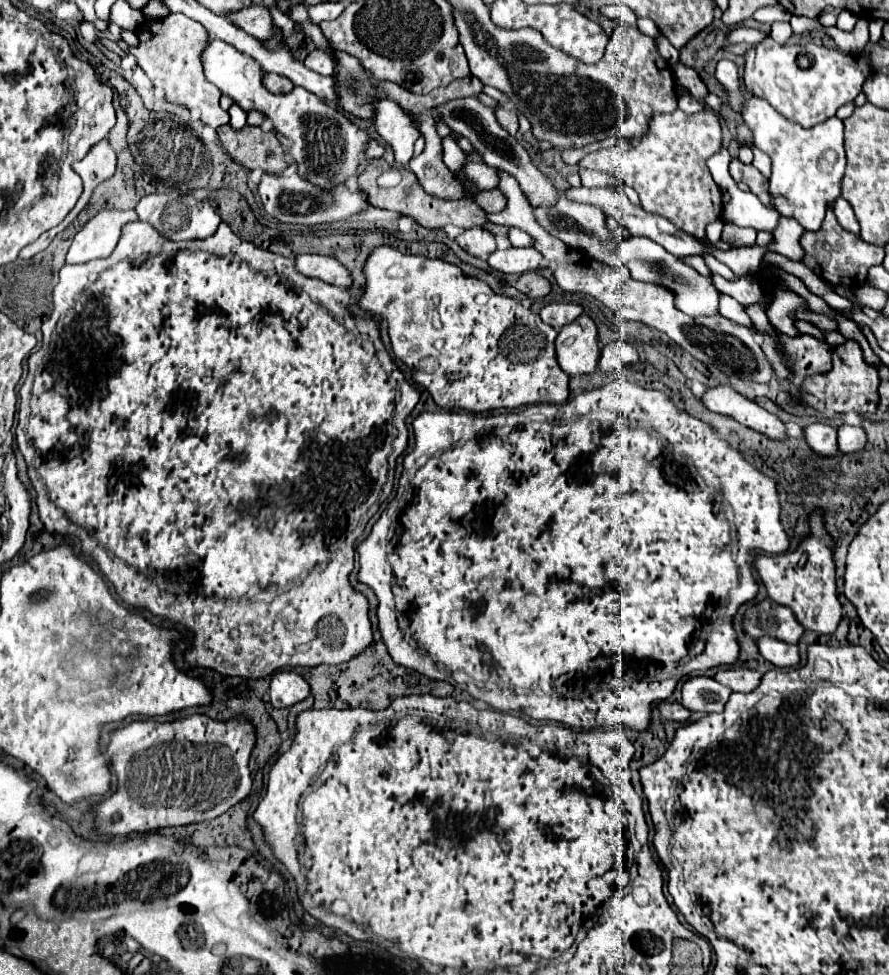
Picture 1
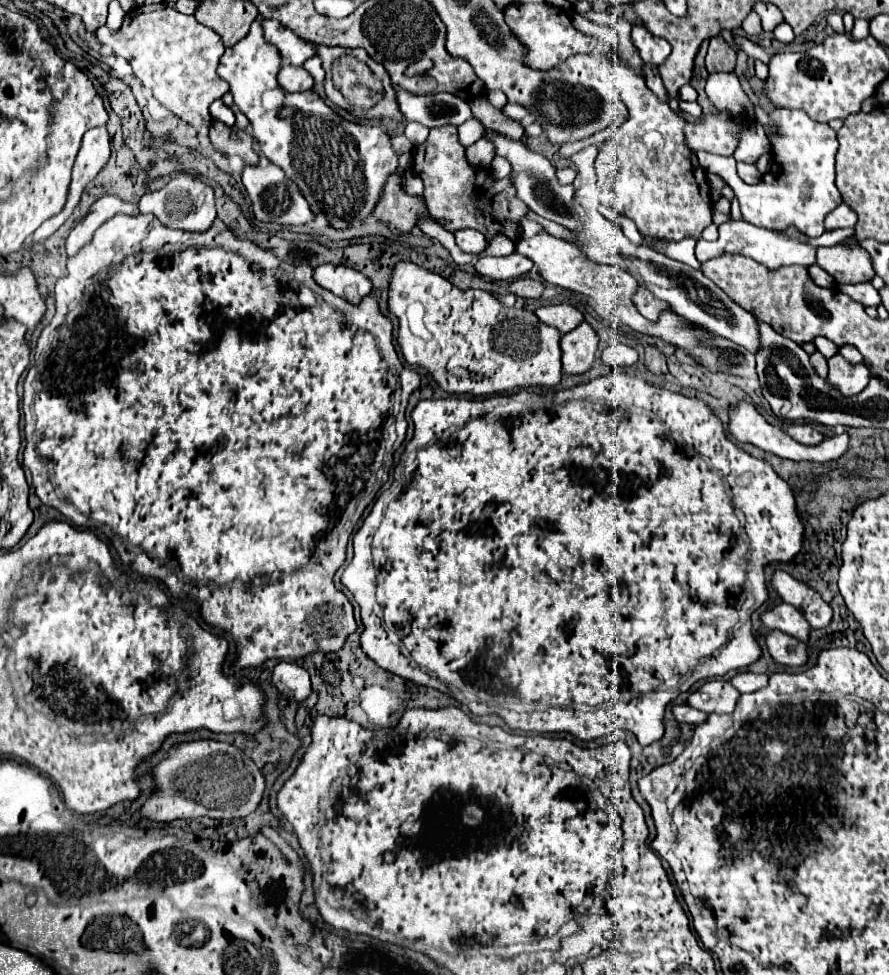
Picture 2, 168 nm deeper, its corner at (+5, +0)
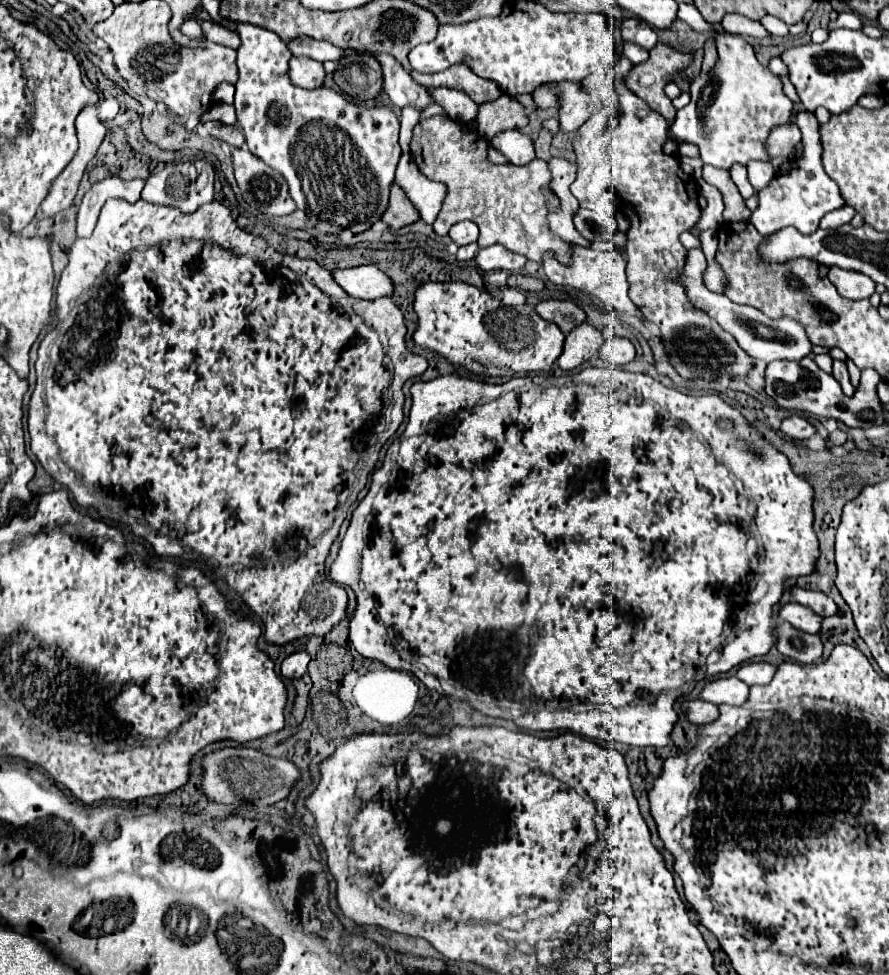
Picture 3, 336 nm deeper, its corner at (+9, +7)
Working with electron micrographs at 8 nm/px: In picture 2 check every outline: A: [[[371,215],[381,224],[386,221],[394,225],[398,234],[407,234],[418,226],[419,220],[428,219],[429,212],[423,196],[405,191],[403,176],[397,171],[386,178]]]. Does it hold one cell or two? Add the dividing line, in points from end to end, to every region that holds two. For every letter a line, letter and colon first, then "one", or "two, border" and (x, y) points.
A: one

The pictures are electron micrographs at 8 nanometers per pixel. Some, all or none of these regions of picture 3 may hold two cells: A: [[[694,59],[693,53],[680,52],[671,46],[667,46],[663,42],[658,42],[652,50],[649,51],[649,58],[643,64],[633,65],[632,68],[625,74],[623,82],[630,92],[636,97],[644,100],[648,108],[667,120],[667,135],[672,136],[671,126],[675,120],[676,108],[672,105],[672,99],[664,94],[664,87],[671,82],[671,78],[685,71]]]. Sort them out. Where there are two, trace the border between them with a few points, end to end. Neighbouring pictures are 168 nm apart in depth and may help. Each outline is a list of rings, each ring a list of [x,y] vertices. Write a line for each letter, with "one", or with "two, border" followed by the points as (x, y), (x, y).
A: one

